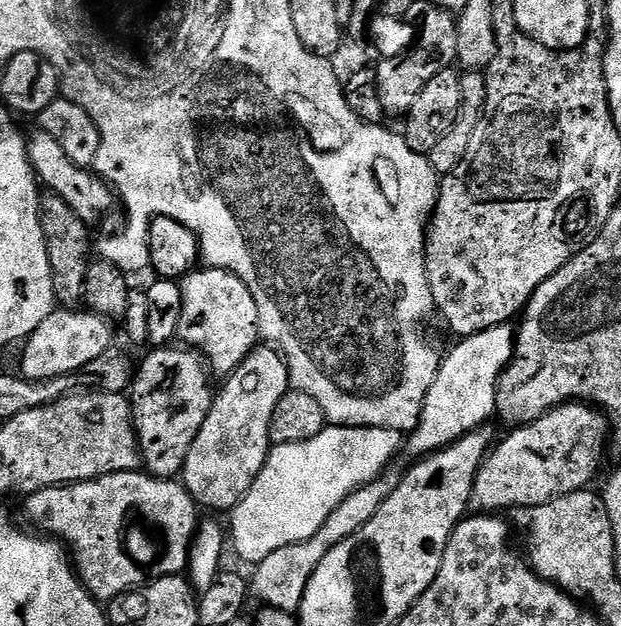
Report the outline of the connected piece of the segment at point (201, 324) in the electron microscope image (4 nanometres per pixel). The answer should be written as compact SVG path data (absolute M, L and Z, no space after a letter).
M205 268L205 271L195 273L190 273L180 283L183 311L191 315L191 328L197 329L203 339L203 353L213 361L221 376L227 376L258 345L256 304L248 288L230 270Z

